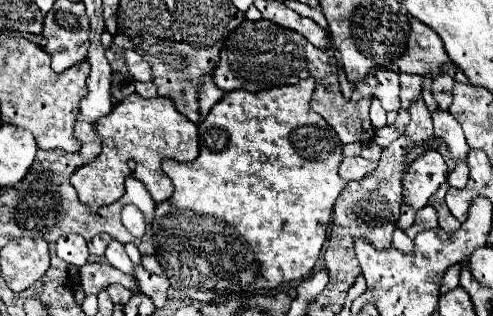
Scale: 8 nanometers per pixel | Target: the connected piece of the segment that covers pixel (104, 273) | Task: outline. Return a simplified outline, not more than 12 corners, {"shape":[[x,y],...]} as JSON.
{"shape":[[105,262],[79,268],[85,294],[97,294],[109,284],[135,292],[137,280]]}

